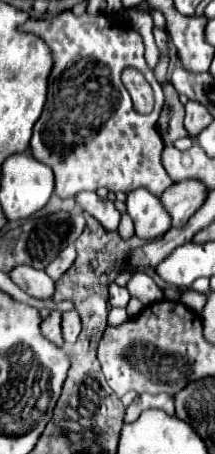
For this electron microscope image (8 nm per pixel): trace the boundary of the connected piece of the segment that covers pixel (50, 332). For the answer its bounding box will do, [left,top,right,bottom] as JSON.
[41,311,63,347]

